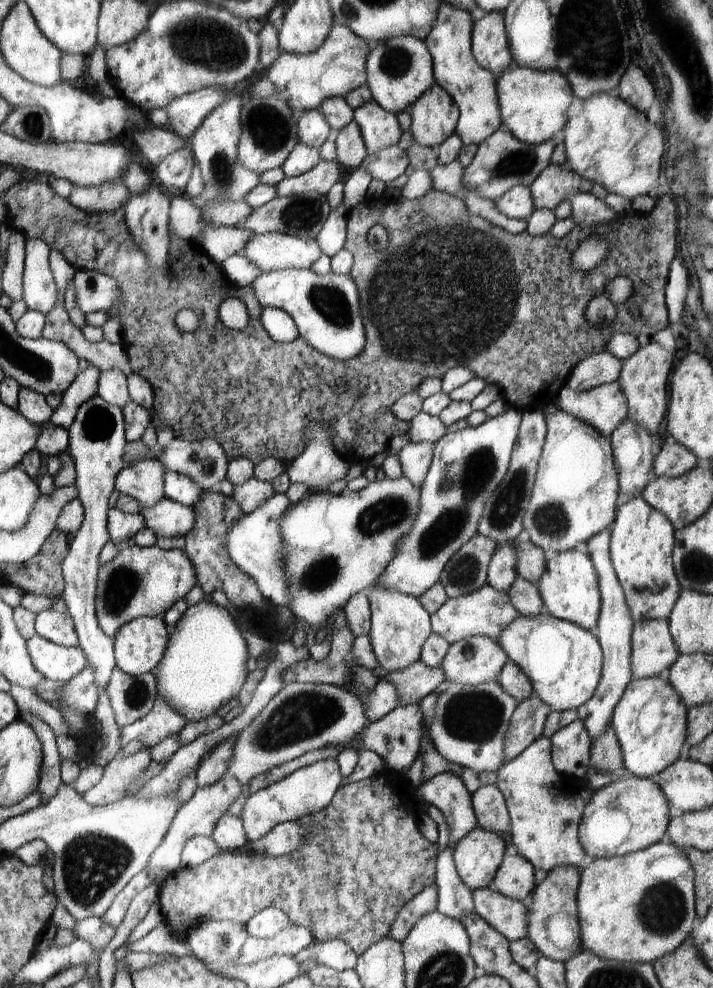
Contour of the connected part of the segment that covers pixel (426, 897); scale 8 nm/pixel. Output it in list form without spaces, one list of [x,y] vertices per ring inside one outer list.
[[[433,885],[424,888],[423,892],[416,894],[401,907],[395,922],[390,926],[387,936],[402,943],[414,924],[422,916],[434,910],[437,910],[437,888]]]

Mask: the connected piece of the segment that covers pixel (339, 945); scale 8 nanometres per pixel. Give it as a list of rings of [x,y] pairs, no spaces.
[[[333,939],[327,942],[316,942],[302,949],[294,957],[298,964],[311,959],[336,971],[346,971],[355,969],[357,957],[353,949],[342,940]]]

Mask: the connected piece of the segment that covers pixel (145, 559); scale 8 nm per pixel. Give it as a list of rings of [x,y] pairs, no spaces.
[[[117,507],[109,510],[107,530],[109,542],[116,546],[116,557],[98,570],[95,616],[100,629],[114,639],[118,630],[133,619],[162,617],[176,602],[185,599],[197,586],[194,566],[184,549],[160,549],[157,544],[149,548],[131,545],[129,541],[145,526],[140,514],[124,513]]]

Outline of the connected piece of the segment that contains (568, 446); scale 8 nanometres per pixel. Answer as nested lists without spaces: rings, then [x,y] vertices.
[[[552,404],[543,414],[547,436],[537,465],[533,492],[523,513],[523,531],[542,551],[553,550],[558,554],[574,549],[579,542],[586,543],[592,536],[608,528],[615,520],[616,500],[620,492],[610,437],[601,436],[588,424],[563,412],[557,404]]]

